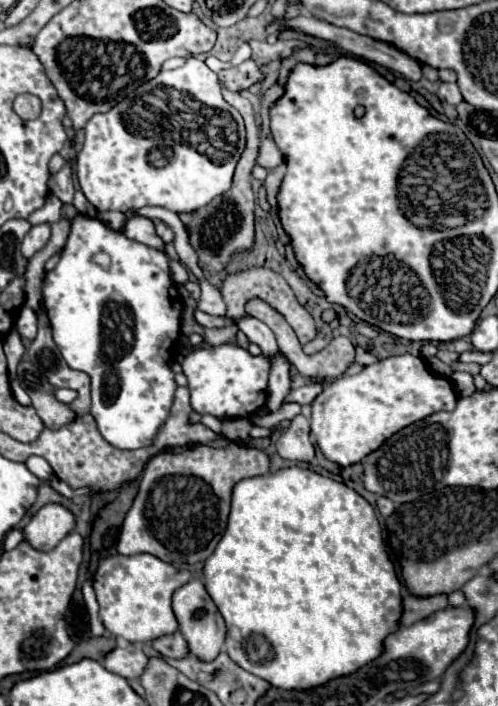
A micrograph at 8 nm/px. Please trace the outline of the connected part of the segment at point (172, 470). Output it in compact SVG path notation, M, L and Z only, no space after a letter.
M234 442L224 448L196 444L180 454L156 454L144 468L140 490L124 518L118 552L124 556L148 552L174 566L204 562L226 530L234 484L268 472L270 460L262 450Z

